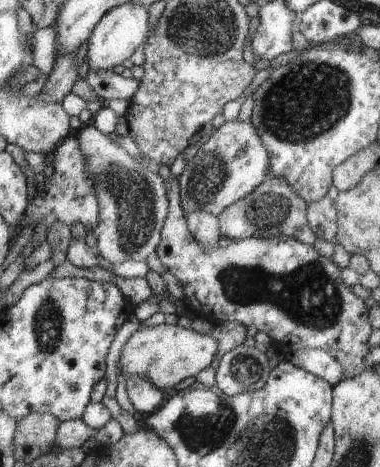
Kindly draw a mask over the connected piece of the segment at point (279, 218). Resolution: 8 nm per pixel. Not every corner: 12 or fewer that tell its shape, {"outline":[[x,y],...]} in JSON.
{"outline":[[281,178],[218,215],[230,240],[286,237],[313,245],[308,205]]}

